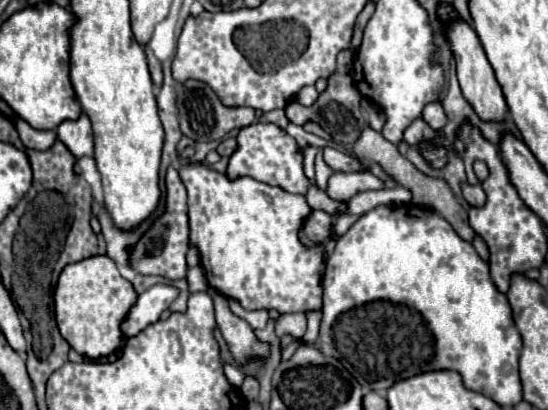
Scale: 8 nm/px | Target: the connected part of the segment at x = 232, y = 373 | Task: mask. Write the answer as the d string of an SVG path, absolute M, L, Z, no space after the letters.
M224 363L224 365L222 365L222 369L224 369L224 375L226 375L228 383L230 383L234 389L238 389L238 391L240 391L240 385L242 385L242 379L244 379L242 371L240 371L238 367L230 365L230 363Z

